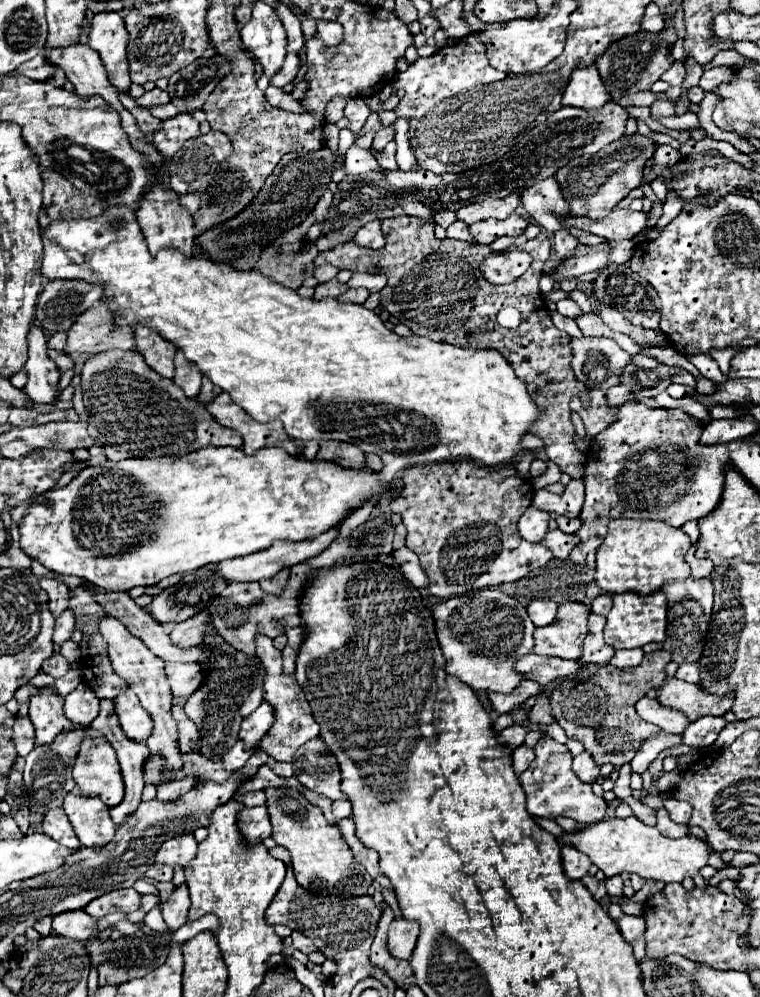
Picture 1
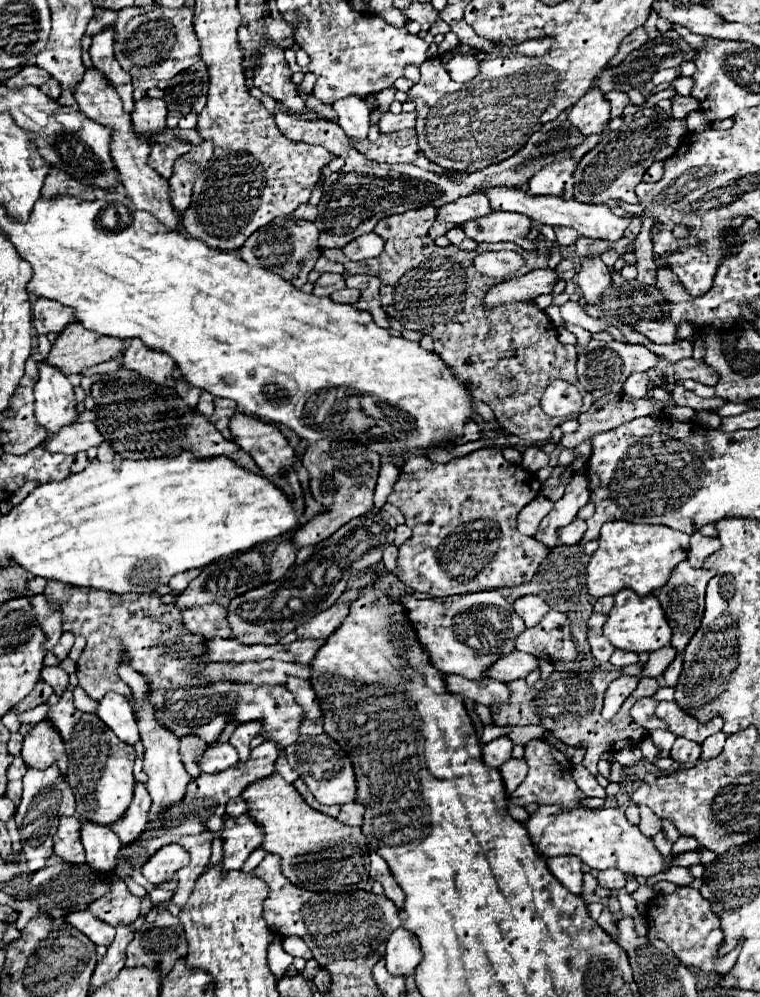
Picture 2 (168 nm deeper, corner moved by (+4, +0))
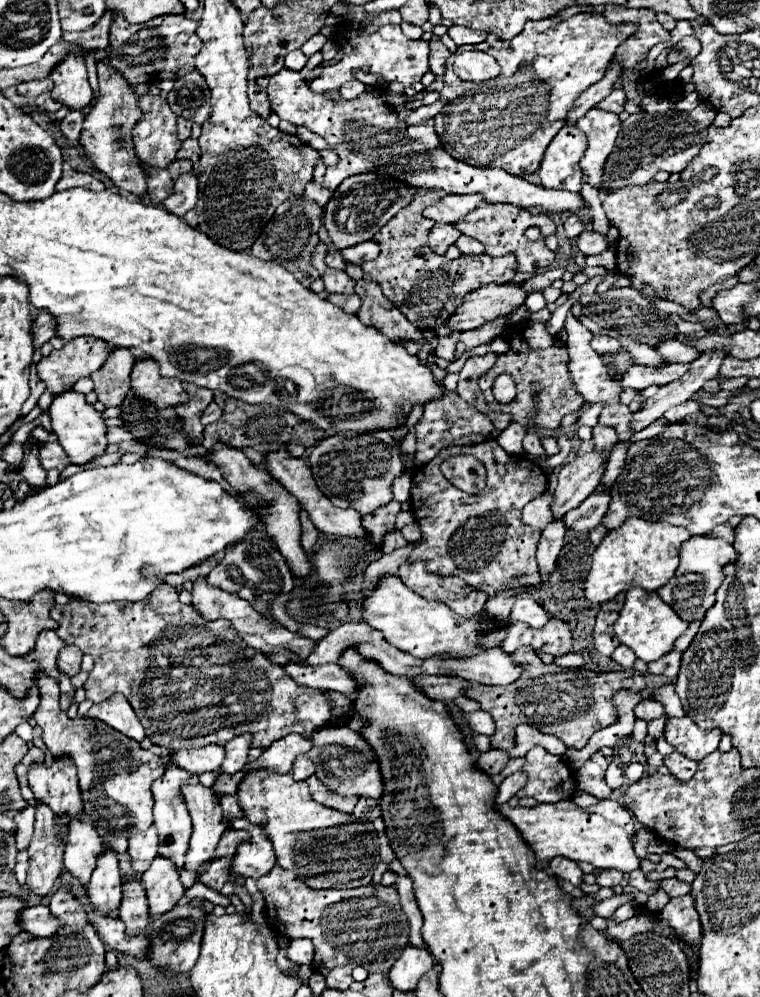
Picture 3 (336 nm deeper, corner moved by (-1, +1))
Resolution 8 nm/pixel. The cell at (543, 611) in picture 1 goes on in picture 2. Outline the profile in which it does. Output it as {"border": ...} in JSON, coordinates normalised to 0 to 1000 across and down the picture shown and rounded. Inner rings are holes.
{"border":[[[691,597],[675,605],[675,611],[683,615],[683,619],[691,623],[693,629],[704,629],[725,609],[707,597]]]}

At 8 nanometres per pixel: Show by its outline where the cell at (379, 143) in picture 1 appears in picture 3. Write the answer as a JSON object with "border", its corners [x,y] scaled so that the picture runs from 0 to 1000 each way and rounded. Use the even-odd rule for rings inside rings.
{"border":[[[579,98],[576,102],[571,102],[571,104],[563,104],[563,106],[553,106],[553,108],[547,108],[545,112],[539,112],[539,116],[537,116],[537,124],[547,124],[547,122],[558,122],[558,120],[566,120],[566,118],[571,118],[574,114],[579,114],[579,110],[582,110],[582,106],[584,104],[589,104],[589,100],[587,98]]]}

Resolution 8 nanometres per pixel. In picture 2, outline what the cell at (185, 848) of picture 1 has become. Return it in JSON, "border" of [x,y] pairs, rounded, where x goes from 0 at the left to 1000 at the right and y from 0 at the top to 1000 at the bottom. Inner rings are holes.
{"border":[[[225,846],[225,848],[217,848],[212,850],[186,872],[186,876],[193,880],[193,884],[199,886],[212,886],[212,884],[220,884],[230,878],[233,872],[243,870],[249,864],[249,856],[233,848],[233,846]]]}

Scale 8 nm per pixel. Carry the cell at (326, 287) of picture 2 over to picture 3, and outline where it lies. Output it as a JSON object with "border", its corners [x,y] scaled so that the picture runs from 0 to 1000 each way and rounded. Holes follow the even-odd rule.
{"border":[[[429,269],[429,273],[424,275],[424,281],[429,285],[429,293],[450,293],[450,295],[463,295],[468,283],[453,273],[453,271],[439,271],[439,269]]]}

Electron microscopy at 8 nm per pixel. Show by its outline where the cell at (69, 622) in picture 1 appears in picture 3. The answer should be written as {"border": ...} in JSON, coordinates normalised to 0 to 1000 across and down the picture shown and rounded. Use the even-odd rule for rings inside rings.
{"border":[[[87,648],[76,656],[76,672],[92,680],[105,674],[105,664],[108,664],[108,654],[100,648]]]}

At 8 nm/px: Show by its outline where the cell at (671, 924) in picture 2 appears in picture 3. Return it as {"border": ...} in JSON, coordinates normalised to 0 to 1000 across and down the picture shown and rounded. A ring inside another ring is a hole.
{"border":[[[895,899],[895,901],[882,901],[882,905],[874,909],[868,915],[868,921],[879,925],[895,943],[918,949],[924,943],[924,931],[921,931],[921,921],[916,919],[916,911],[911,907],[911,899]]]}

